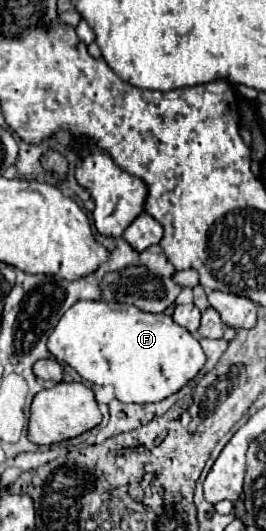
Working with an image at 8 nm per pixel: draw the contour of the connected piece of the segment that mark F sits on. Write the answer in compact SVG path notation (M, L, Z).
M79 300L75 302L59 320L55 330L47 340L47 350L57 362L69 364L77 370L77 374L99 386L113 386L117 400L125 404L151 404L161 402L173 394L177 394L189 380L193 380L201 368L205 366L205 352L199 340L173 322L167 314L147 314L135 306L107 300Z

